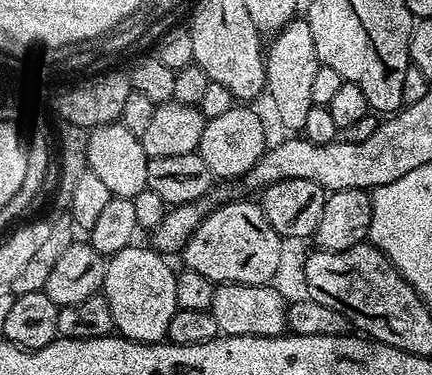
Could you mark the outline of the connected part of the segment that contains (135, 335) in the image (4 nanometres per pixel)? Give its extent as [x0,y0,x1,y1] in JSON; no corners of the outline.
[101,244,178,342]

